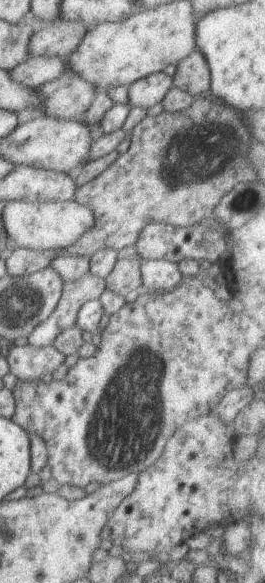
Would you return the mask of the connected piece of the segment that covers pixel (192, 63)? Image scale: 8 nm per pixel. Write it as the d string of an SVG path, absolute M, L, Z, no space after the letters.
M194 49L177 63L176 72L172 77L173 87L184 90L195 98L200 97L201 93L210 90L210 76L206 58L198 49Z

